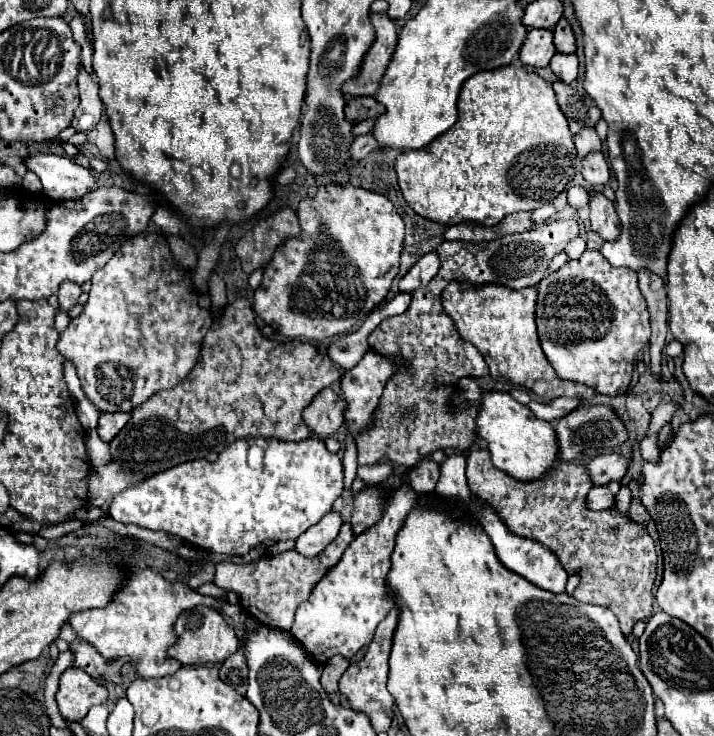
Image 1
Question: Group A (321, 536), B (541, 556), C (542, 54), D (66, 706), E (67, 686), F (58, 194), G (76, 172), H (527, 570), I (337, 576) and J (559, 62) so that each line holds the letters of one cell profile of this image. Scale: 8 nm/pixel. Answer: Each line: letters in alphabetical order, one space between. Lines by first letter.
A
B H
C
D E
F G
I
J

